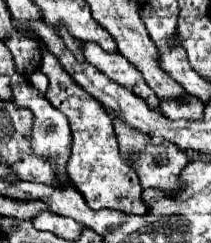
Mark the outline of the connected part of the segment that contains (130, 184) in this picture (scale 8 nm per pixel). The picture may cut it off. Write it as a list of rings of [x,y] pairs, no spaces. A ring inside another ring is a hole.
[[[42,47],[42,65],[40,71],[50,79],[50,87],[46,91],[46,99],[60,109],[72,129],[72,157],[68,159],[68,177],[72,179],[74,187],[84,195],[86,203],[92,209],[116,209],[122,213],[146,213],[146,205],[140,199],[142,187],[138,183],[138,177],[134,169],[124,161],[118,153],[116,135],[112,133],[112,117],[106,113],[106,109],[80,89],[74,79],[62,69],[62,65]]]

